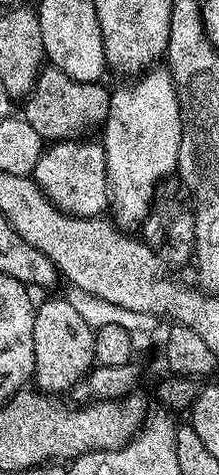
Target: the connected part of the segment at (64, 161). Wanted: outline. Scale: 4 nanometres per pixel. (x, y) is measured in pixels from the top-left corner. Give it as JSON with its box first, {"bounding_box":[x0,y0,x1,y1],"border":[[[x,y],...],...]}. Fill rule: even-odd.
{"bounding_box":[31,138,110,216],"border":[[[72,138],[70,140],[58,140],[50,143],[42,152],[39,162],[35,162],[31,173],[33,180],[47,194],[47,198],[59,210],[63,210],[72,216],[101,216],[110,207],[109,179],[107,178],[107,158],[105,157],[104,143],[89,138]]]}

